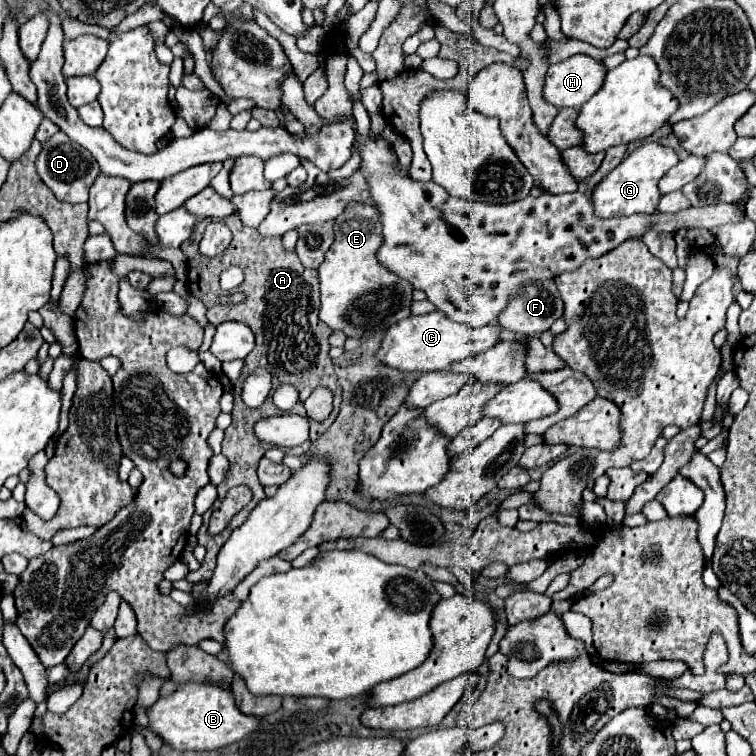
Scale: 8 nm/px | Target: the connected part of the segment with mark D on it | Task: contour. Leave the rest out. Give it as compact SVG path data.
M54 134L50 140L42 144L42 152L36 160L36 170L42 182L54 192L54 196L70 204L88 202L88 190L94 178L100 174L100 168L96 160L92 160L92 154L84 146L72 142L66 134Z

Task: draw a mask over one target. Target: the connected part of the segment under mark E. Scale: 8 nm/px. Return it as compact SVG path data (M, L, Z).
M350 204L336 222L334 222L334 244L326 252L326 260L318 268L320 276L320 320L324 320L332 330L342 330L346 336L354 338L368 338L370 334L384 334L386 328L410 316L412 304L412 284L404 282L400 276L390 272L376 260L380 244L384 242L382 236L382 222L380 212L374 206L364 204Z

